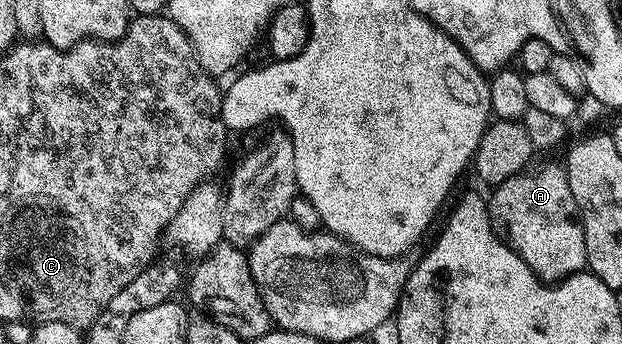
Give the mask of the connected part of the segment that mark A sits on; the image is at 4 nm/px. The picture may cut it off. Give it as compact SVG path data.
M561 163L542 164L539 168L527 167L525 172L512 174L508 182L500 182L489 193L490 221L496 235L516 253L541 280L557 282L575 276L587 267L586 247L584 246L584 230L582 220L578 217L576 198L572 198L572 190L568 190L566 169Z

